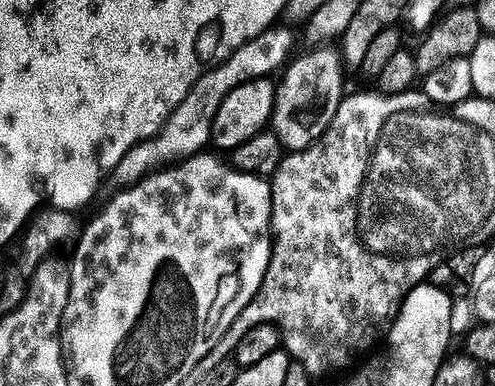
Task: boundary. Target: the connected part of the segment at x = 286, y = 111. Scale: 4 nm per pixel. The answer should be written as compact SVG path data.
M325 45L311 49L307 55L301 56L293 64L280 72L281 83L276 84L273 93L273 110L271 114L271 132L274 138L286 152L302 151L317 141L317 90L325 83L325 119L331 121L335 117L337 107L343 98L341 79L337 76L339 59L336 54L329 52Z

